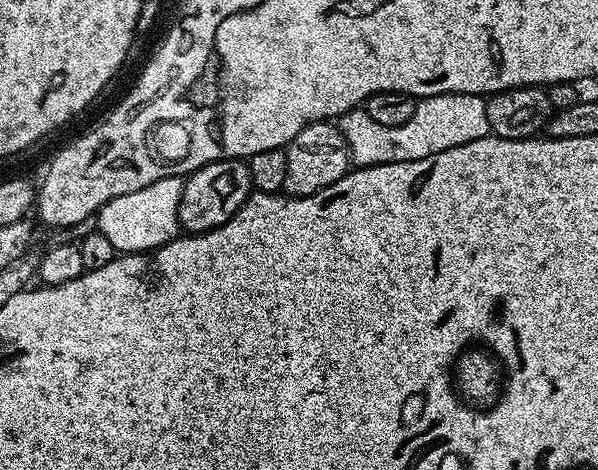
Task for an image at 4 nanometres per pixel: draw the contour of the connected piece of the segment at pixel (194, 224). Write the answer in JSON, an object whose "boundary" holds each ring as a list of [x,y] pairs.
{"boundary":[[[220,158],[193,171],[184,179],[182,198],[179,200],[178,224],[185,234],[202,234],[219,228],[239,212],[239,208],[253,190],[248,161],[239,158]]]}

